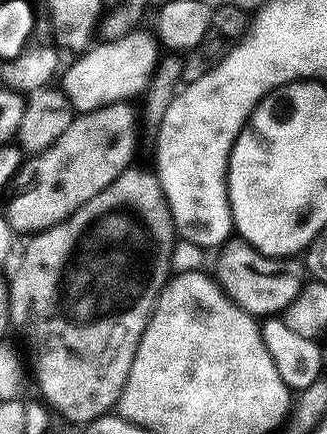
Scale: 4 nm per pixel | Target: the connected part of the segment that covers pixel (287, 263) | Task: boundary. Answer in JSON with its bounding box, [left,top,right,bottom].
[218,238,304,318]

